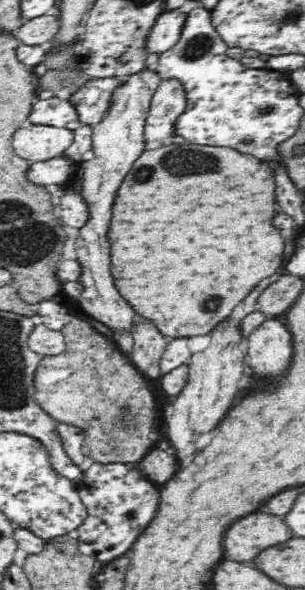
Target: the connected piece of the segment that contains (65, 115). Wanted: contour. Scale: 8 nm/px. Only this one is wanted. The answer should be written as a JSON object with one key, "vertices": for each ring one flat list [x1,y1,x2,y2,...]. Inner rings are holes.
{"vertices":[[57,97,45,100,39,99,39,101,32,106,27,123,56,128,67,128,73,132,82,126,76,108,70,101]]}

